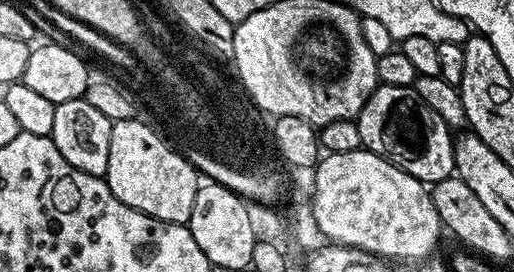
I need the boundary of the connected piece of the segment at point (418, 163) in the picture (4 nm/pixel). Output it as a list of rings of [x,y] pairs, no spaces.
[[[377,85],[376,91],[366,100],[362,112],[356,115],[356,127],[360,137],[361,147],[385,158],[402,172],[414,176],[419,182],[431,184],[438,180],[446,180],[456,173],[454,164],[454,134],[449,126],[438,116],[438,112],[430,109],[426,103],[416,95],[412,86]]]

